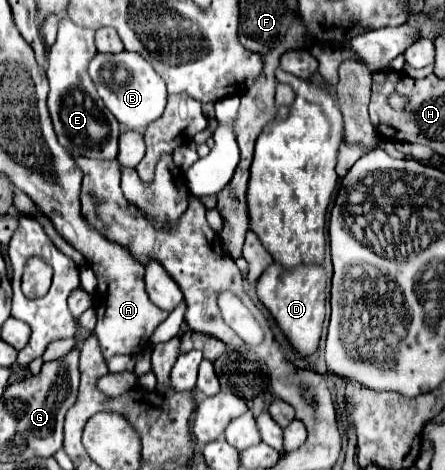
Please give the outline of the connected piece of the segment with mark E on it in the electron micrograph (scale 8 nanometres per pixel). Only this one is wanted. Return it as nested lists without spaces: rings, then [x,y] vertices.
[[[62,17],[58,27],[58,39],[50,47],[48,55],[48,109],[60,145],[72,155],[84,155],[92,159],[116,159],[120,135],[118,121],[104,107],[96,93],[96,87],[92,85],[92,79],[86,73],[86,67],[94,55],[94,31],[74,25],[68,17]]]

